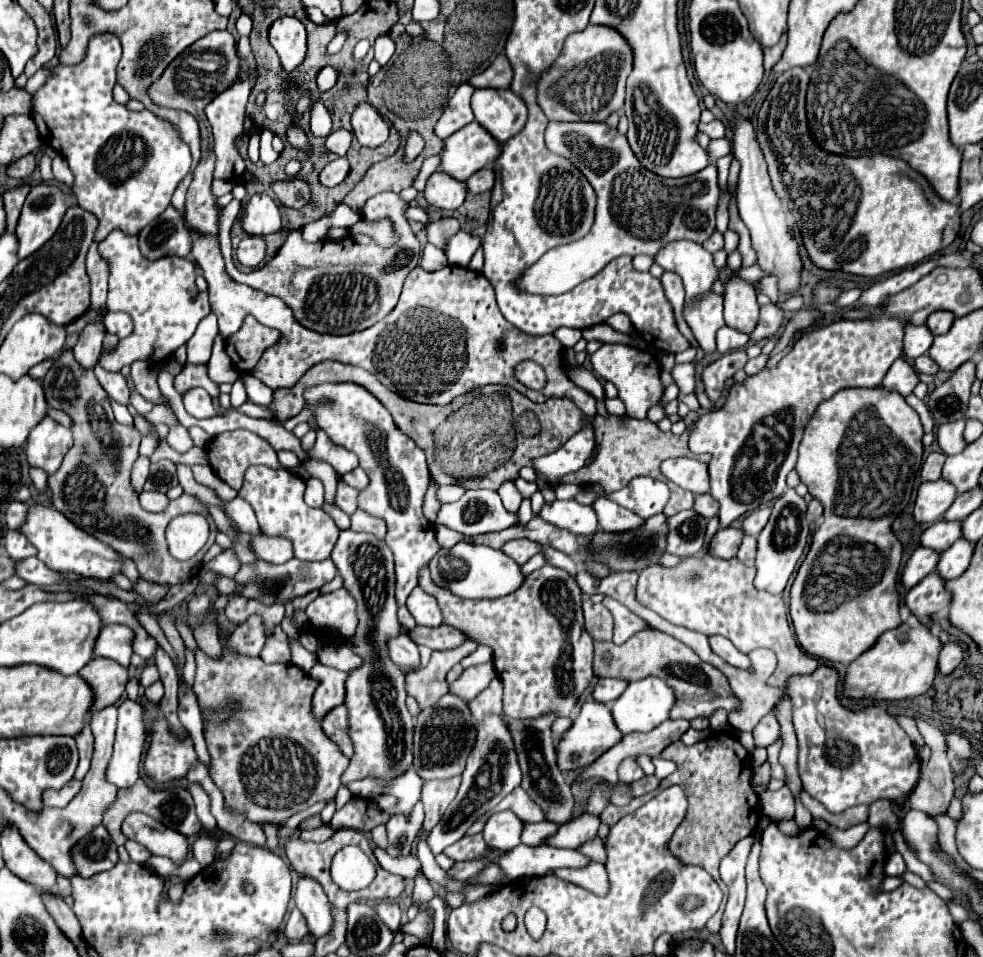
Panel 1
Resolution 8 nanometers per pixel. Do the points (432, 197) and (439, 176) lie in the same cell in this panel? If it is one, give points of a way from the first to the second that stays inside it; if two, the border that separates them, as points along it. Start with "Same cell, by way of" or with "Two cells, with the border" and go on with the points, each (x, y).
Same cell, by way of (438, 187)

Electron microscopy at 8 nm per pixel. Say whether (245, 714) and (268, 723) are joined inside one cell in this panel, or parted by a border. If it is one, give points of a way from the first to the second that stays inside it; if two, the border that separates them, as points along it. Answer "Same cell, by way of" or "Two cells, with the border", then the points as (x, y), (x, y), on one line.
Same cell, by way of (256, 723)

